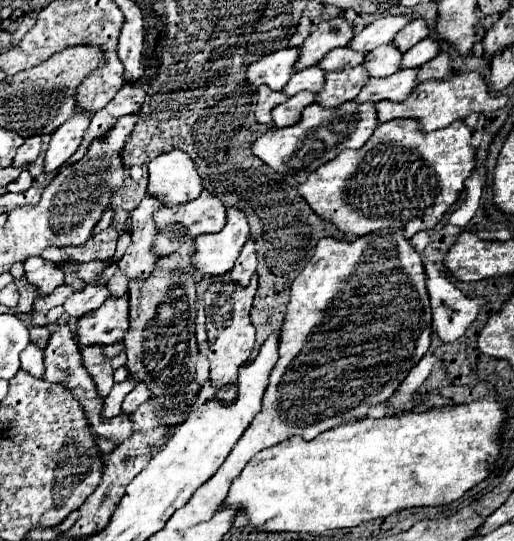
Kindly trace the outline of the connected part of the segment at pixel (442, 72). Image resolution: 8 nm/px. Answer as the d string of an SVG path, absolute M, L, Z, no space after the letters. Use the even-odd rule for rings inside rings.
M438 53L432 61L428 61L426 65L420 67L418 81L426 81L426 79L446 79L450 75L452 75L450 55L448 53Z

